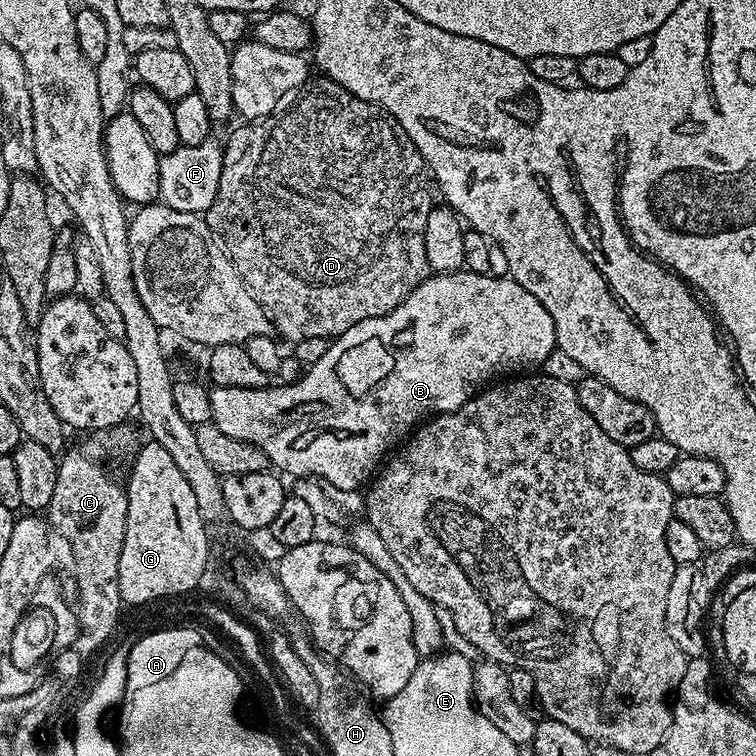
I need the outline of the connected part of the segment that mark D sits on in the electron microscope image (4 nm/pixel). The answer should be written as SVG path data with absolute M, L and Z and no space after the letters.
M324 82L321 88L311 88L303 93L305 96L289 112L281 111L275 118L245 123L245 128L240 128L233 134L232 141L224 148L224 169L218 194L208 208L206 219L208 232L219 241L225 254L231 258L252 297L271 317L273 327L278 332L280 330L288 340L327 341L341 336L346 330L350 330L350 326L358 326L358 322L366 322L366 318L390 314L425 280L429 267L423 232L434 201L428 193L430 176L422 154L414 146L414 142L410 142L406 130L402 130L393 116L368 100L358 99L340 84Z

